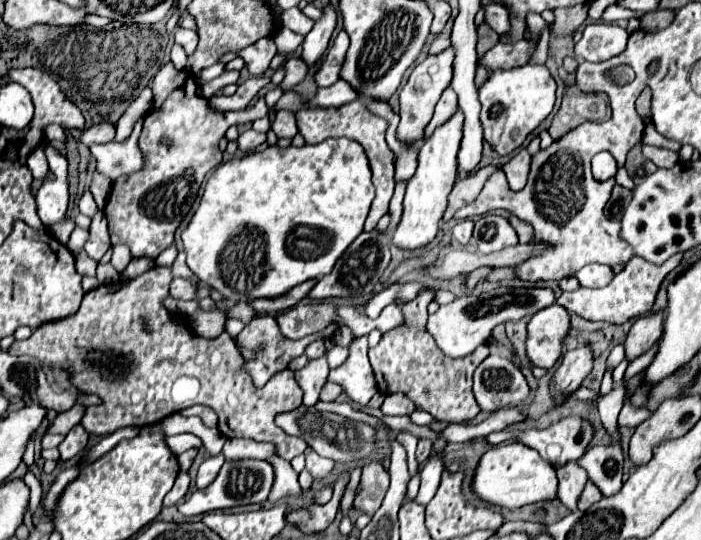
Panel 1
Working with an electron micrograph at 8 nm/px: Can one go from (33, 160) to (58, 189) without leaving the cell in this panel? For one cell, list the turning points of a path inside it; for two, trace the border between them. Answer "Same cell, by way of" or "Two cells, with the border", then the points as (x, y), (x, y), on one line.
Two cells, with the border (43, 180), (45, 180), (45, 178), (48, 178), (49, 175), (49, 165), (44, 151)

